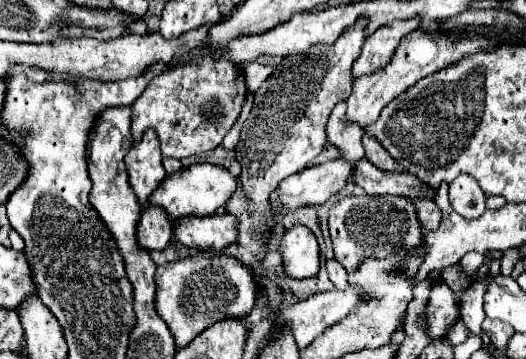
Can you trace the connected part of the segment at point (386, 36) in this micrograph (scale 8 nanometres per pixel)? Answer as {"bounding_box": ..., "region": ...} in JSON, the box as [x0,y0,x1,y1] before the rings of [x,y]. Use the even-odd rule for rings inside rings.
{"bounding_box":[353,17,419,79],"region":[[[419,17],[407,19],[407,21],[393,21],[385,27],[379,27],[373,35],[369,35],[363,43],[361,55],[353,63],[353,77],[357,79],[361,75],[375,73],[377,69],[383,69],[385,65],[389,65],[401,37],[405,37],[405,33],[411,33],[413,29],[417,29],[417,25],[419,25],[417,21],[419,21]]]}

